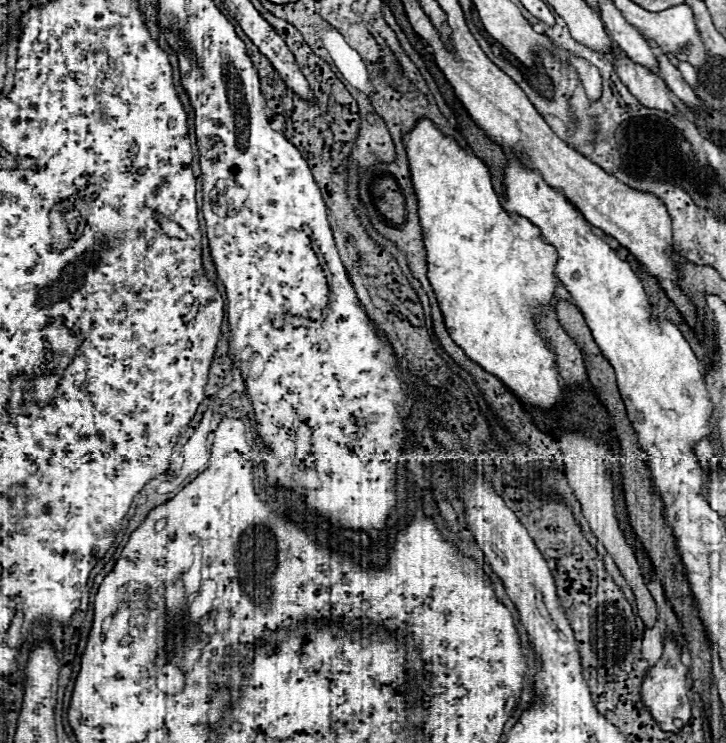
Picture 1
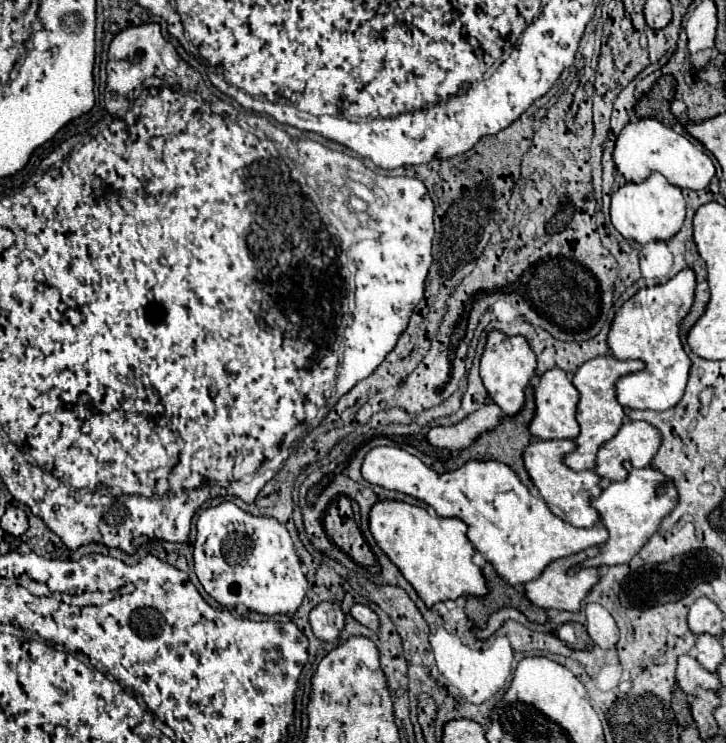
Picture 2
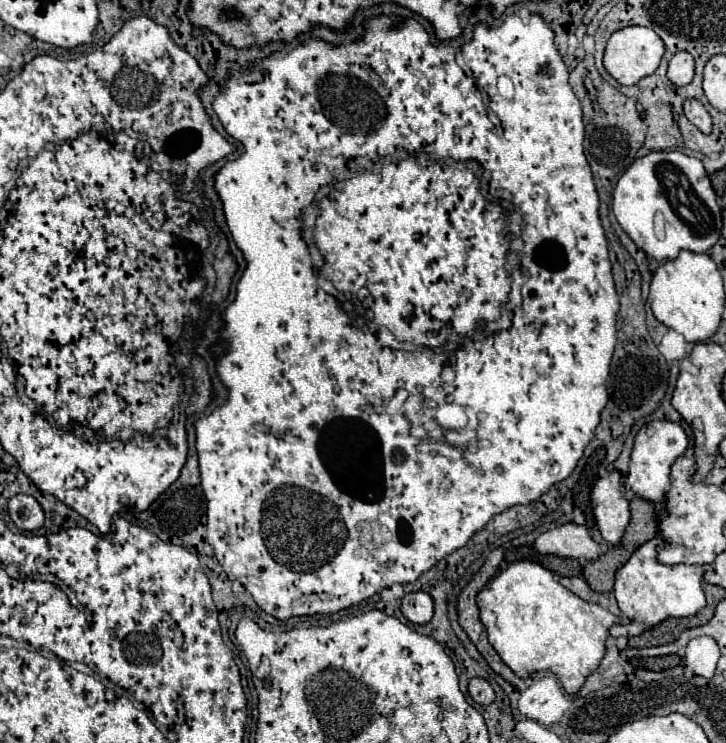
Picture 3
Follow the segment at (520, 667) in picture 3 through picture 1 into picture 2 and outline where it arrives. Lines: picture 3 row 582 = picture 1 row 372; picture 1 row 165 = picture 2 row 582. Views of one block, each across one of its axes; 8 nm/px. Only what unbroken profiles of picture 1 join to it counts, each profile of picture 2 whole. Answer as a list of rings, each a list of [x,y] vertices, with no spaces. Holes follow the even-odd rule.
[[[398,500],[376,502],[370,510],[370,532],[382,552],[410,580],[418,596],[432,606],[442,600],[456,600],[464,594],[484,596],[486,582],[478,566],[472,562],[474,546],[466,538],[466,524],[458,518],[440,518],[422,506]]]

